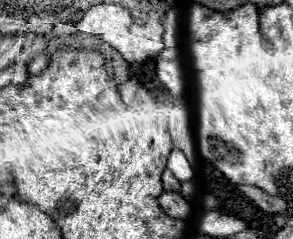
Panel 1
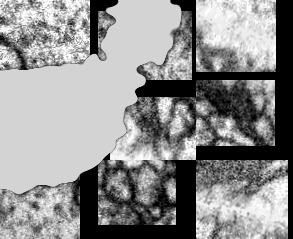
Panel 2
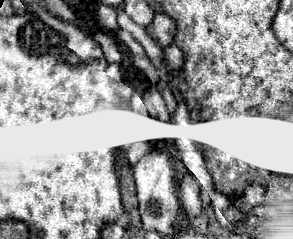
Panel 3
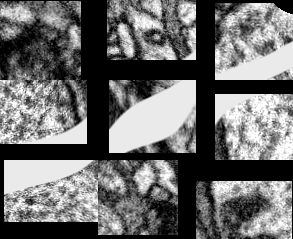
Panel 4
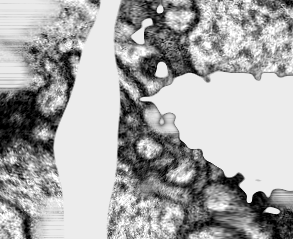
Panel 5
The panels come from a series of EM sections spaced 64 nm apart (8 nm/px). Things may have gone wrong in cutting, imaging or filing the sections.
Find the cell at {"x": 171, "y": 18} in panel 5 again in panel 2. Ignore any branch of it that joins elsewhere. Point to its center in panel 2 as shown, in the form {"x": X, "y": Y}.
{"x": 183, "y": 118}

